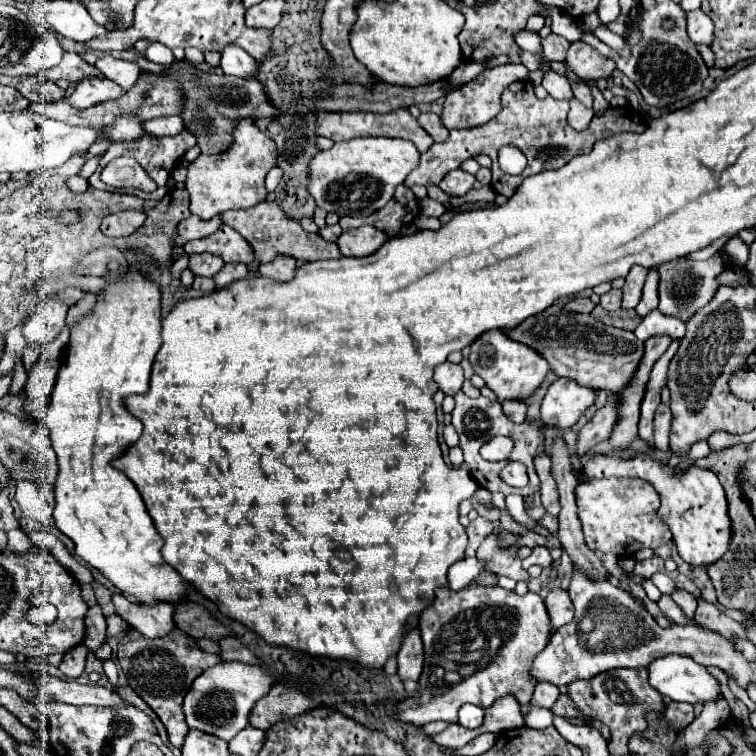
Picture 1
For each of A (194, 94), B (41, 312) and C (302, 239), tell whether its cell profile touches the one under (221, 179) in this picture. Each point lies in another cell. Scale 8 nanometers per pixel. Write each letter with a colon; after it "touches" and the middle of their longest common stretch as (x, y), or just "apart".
A: touches (231, 139)
B: apart
C: touches (242, 208)

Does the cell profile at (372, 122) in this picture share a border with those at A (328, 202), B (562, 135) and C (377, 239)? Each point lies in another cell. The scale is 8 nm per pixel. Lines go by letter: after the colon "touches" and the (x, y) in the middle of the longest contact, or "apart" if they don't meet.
A: touches (384, 137)
B: touches (428, 148)
C: apart

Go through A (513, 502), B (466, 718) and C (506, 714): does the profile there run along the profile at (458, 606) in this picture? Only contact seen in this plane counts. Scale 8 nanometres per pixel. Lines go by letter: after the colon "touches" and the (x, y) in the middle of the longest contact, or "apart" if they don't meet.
A: apart
B: touches (468, 703)
C: touches (505, 695)

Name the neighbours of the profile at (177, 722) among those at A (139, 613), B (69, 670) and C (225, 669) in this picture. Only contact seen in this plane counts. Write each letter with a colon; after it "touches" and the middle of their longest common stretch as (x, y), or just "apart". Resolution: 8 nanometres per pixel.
A: touches (152, 638)
B: apart
C: touches (187, 692)

